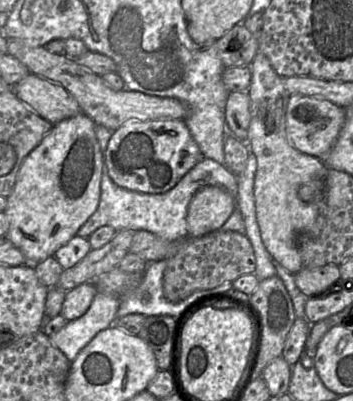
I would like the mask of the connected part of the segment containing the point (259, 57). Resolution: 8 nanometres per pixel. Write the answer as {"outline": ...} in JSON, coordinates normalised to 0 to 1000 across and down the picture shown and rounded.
{"outline":[[[731,127],[708,172],[714,197],[700,234],[711,299],[697,359],[728,397],[720,451],[725,546],[759,631],[816,678],[836,683],[858,668],[839,594],[887,561],[904,536],[904,514],[856,501],[844,474],[884,449],[918,449],[929,416],[904,394],[858,384],[819,359],[807,282],[822,237],[805,217],[802,195],[785,187],[759,145]]]}

